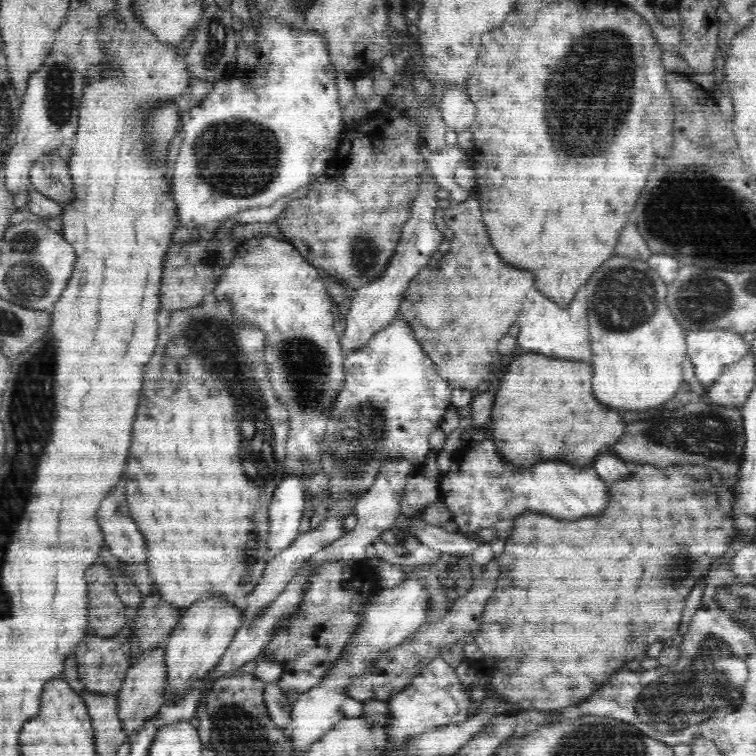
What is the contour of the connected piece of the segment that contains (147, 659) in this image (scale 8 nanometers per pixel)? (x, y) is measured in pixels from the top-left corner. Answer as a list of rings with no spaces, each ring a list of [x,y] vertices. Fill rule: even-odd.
[[[159,646],[154,651],[132,656],[132,663],[126,673],[123,685],[117,695],[119,718],[122,719],[123,731],[127,736],[136,734],[168,700],[166,684],[166,648]]]

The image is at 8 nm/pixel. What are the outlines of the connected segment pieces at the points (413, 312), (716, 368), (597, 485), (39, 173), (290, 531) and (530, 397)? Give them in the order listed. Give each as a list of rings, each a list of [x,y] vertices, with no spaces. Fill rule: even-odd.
[[[472,195],[461,203],[444,204],[443,218],[447,228],[453,232],[449,251],[438,262],[430,262],[410,280],[398,308],[398,319],[408,324],[429,360],[436,365],[437,373],[452,388],[460,387],[476,393],[488,376],[488,367],[492,366],[502,334],[512,328],[510,324],[517,323],[520,306],[524,306],[524,300],[534,286],[528,274],[520,274],[520,270],[512,270],[512,266],[504,266],[504,262],[500,262],[500,256],[488,240],[488,230],[476,196]]]
[[[726,329],[687,331],[686,346],[687,356],[694,364],[695,375],[704,390],[715,383],[726,366],[739,361],[745,354],[748,354],[748,343],[742,339],[742,335]]]
[[[454,460],[446,475],[439,483],[439,498],[451,510],[453,521],[458,525],[458,531],[462,533],[476,533],[480,529],[492,528],[496,522],[506,519],[514,519],[524,513],[538,513],[554,518],[566,518],[566,520],[578,520],[584,516],[594,516],[602,508],[606,508],[608,502],[608,484],[600,480],[600,476],[594,470],[572,470],[572,466],[556,466],[556,462],[548,462],[548,466],[536,466],[536,470],[508,470],[508,472],[494,472],[488,476],[488,472],[474,472],[470,476],[466,470],[460,474],[460,460]]]
[[[57,151],[40,156],[40,160],[32,164],[30,177],[35,190],[55,199],[63,209],[76,200],[68,165]]]
[[[285,474],[269,506],[268,549],[272,558],[298,538],[306,496],[297,474]]]
[[[516,353],[508,366],[489,419],[489,426],[494,420],[494,442],[508,462],[528,468],[556,458],[588,468],[598,452],[614,446],[624,434],[622,416],[616,410],[604,410],[592,394],[590,364]]]

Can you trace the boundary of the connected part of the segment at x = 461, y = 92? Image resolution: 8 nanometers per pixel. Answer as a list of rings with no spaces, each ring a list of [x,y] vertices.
[[[467,86],[444,90],[442,117],[448,130],[458,134],[469,130],[476,111],[476,106],[469,99]]]

